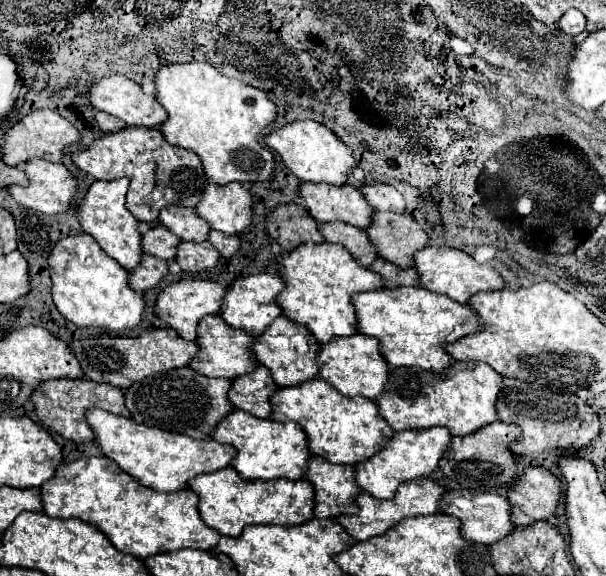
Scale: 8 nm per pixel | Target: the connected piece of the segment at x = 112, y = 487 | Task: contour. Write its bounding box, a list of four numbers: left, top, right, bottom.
[41,458,217,558]

